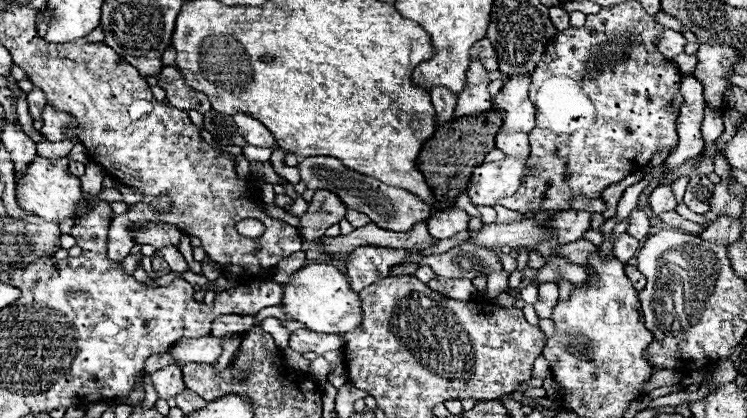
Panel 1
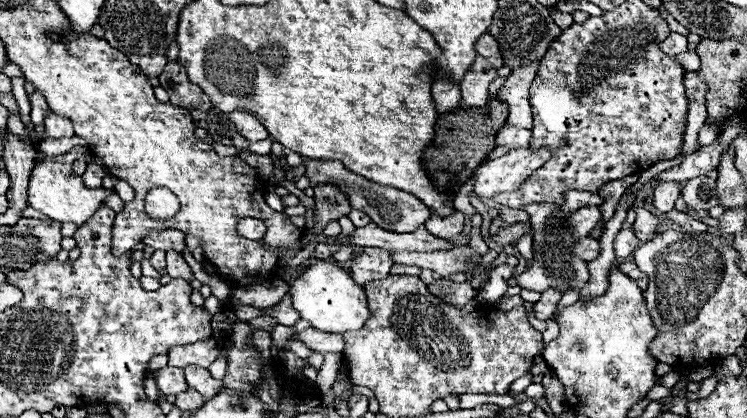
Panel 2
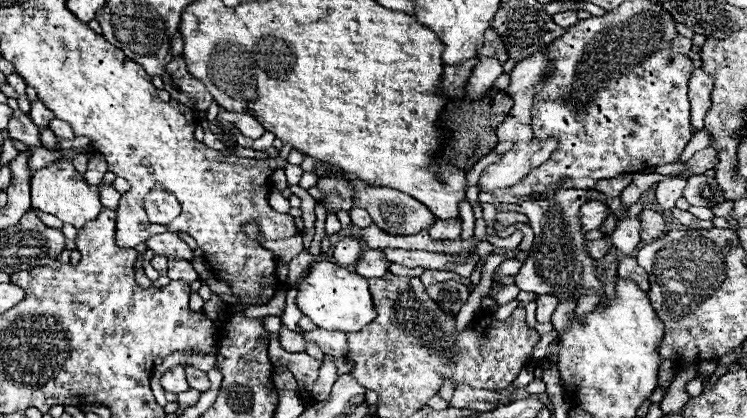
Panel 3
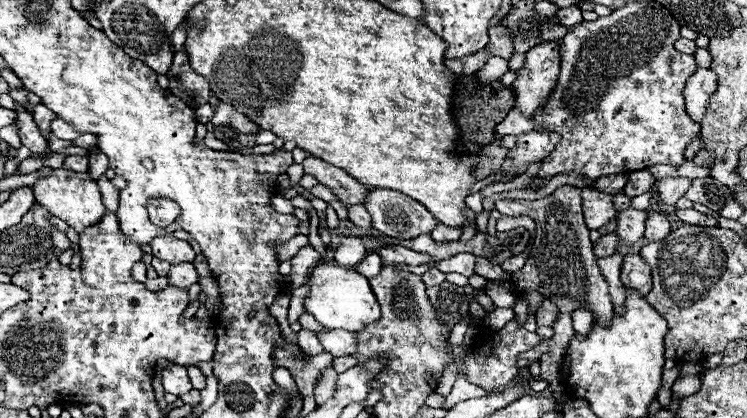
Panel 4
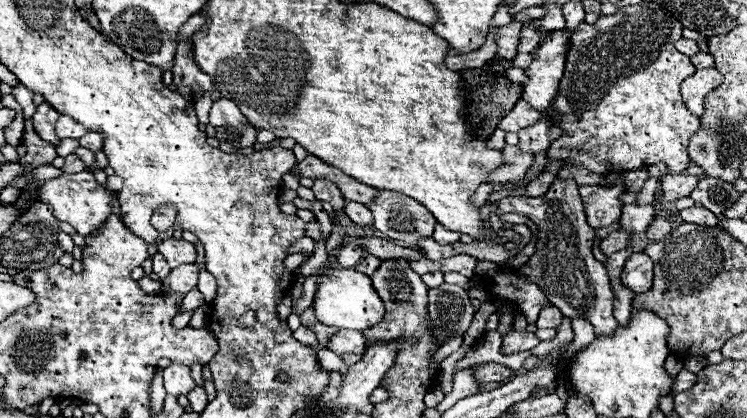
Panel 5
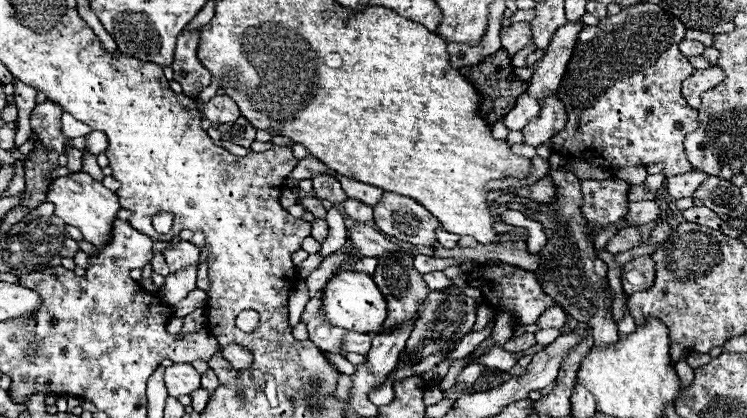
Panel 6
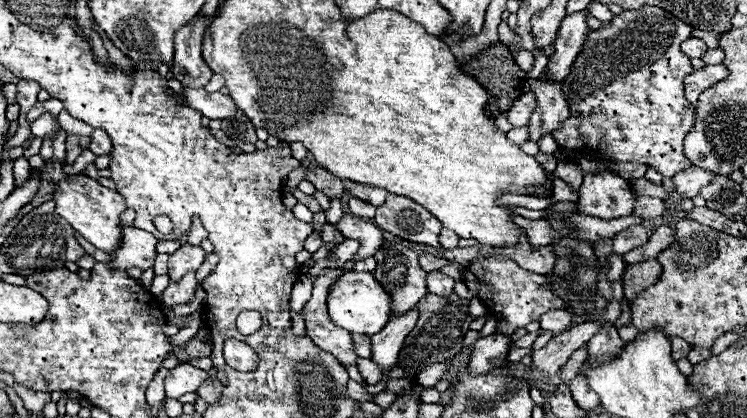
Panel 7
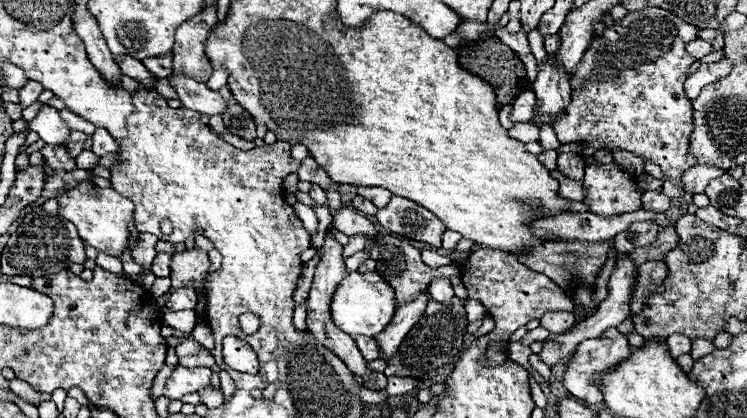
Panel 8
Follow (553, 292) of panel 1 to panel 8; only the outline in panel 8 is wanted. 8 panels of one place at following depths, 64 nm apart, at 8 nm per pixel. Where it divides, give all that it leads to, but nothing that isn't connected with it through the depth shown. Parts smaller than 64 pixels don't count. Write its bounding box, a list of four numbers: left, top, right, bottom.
[540,312,574,334]

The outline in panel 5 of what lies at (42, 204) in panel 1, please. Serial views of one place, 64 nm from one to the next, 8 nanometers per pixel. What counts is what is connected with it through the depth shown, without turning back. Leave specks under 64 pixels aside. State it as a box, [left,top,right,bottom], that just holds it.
[40,170,112,236]

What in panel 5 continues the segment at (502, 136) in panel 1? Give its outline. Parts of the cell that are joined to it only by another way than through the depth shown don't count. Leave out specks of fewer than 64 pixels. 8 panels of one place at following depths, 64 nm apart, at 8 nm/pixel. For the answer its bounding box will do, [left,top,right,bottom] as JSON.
[498,100,540,132]

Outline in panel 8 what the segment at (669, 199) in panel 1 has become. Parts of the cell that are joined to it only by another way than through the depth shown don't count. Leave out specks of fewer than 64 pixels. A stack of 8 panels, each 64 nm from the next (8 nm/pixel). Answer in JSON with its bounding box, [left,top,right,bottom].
[680,164,726,194]

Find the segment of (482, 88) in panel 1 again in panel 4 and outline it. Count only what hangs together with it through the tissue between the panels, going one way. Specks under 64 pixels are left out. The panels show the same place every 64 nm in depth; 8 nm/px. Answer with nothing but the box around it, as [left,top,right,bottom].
[478,56,508,82]

